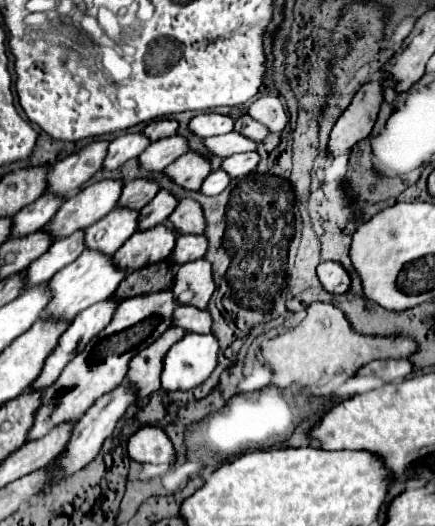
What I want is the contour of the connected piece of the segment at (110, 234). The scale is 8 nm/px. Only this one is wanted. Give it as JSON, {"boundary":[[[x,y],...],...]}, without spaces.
{"boundary":[[[115,207],[107,217],[103,217],[103,221],[85,229],[85,247],[113,255],[115,249],[119,249],[137,231],[137,217],[137,211]]]}

